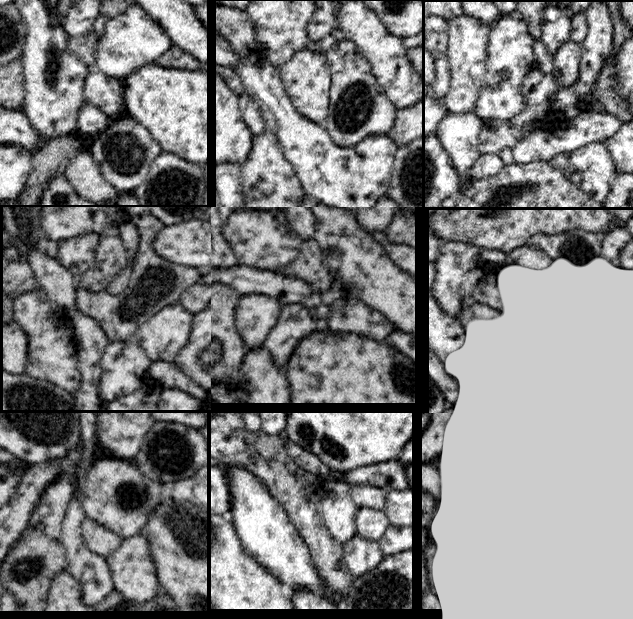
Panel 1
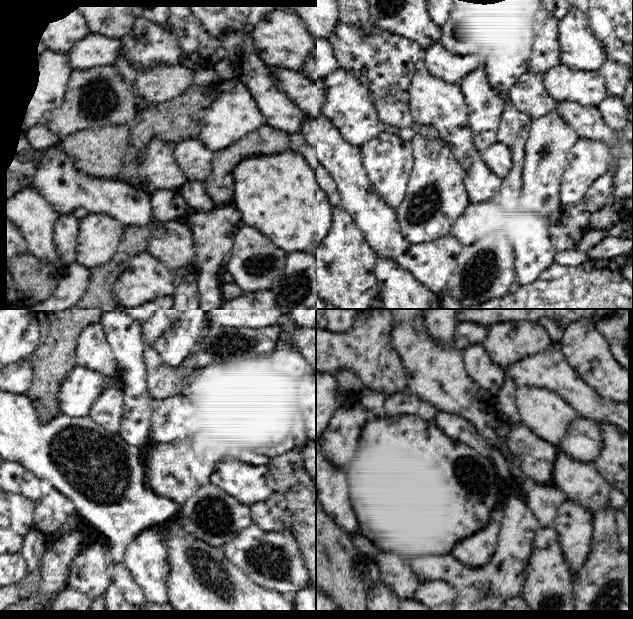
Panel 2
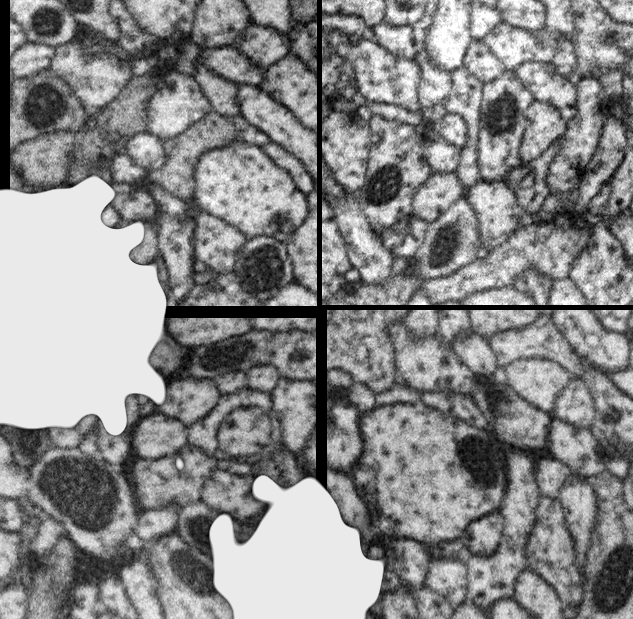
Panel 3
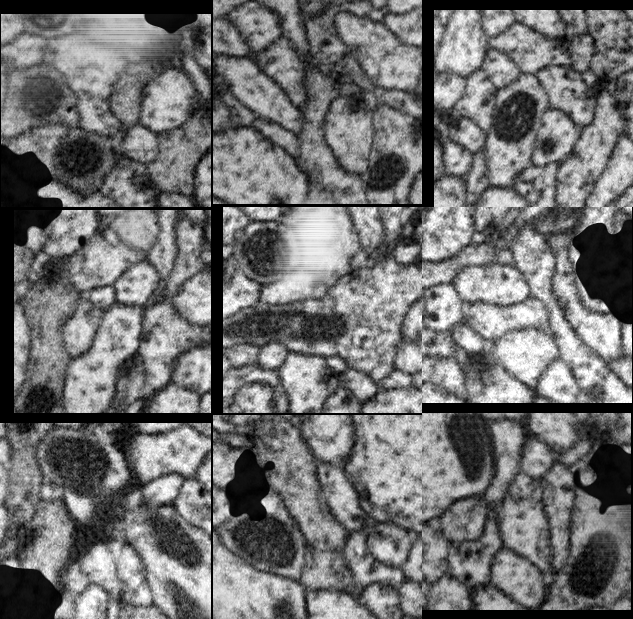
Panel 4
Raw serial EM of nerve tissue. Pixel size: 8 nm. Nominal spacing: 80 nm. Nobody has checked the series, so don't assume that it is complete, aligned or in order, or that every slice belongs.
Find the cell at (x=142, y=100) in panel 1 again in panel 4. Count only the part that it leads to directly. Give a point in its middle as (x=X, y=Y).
(x=239, y=164)

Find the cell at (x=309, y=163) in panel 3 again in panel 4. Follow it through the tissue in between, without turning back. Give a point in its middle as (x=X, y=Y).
(x=245, y=79)

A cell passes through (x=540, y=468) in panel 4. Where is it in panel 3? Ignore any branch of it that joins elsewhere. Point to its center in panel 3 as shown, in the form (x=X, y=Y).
(x=549, y=473)

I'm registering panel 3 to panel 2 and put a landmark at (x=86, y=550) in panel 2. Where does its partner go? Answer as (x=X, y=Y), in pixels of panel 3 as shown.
(x=80, y=578)

